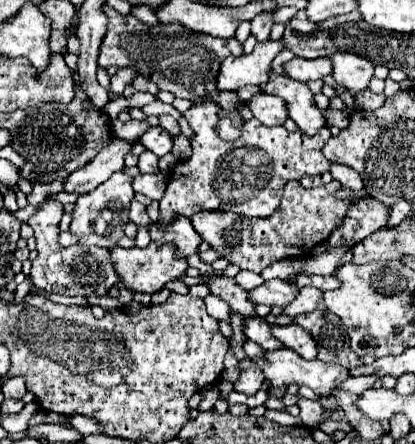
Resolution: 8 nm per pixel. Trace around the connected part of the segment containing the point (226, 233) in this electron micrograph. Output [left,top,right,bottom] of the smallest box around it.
[191,181,351,273]

